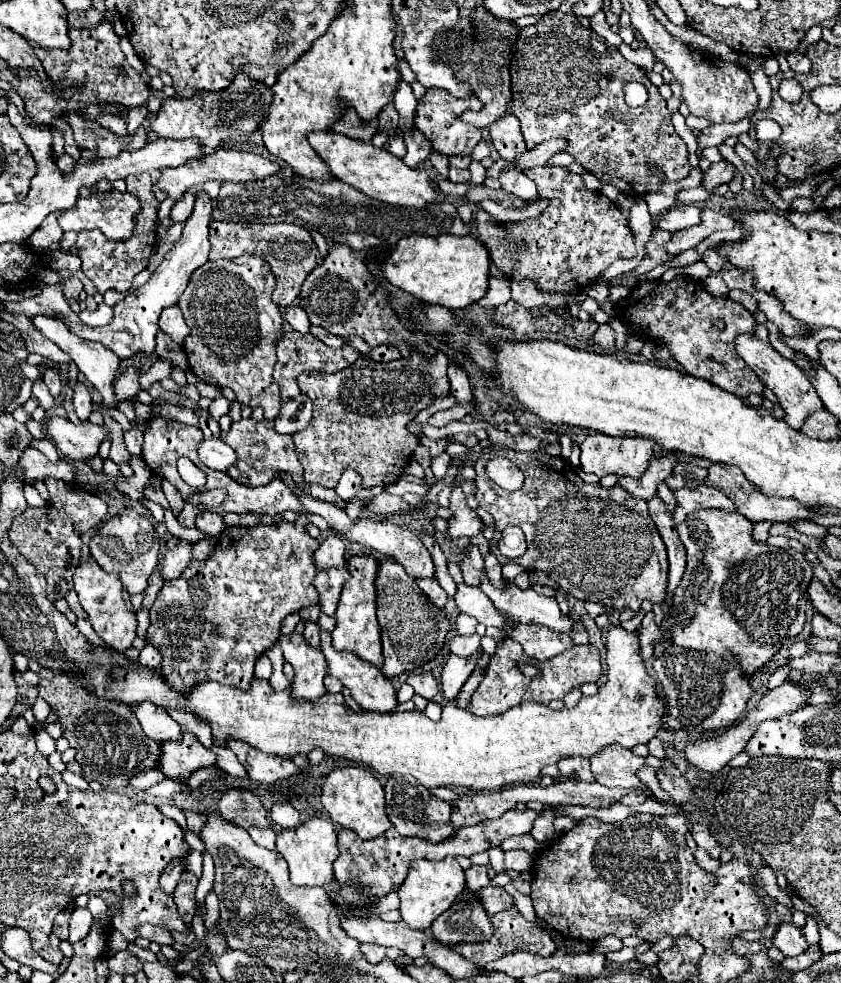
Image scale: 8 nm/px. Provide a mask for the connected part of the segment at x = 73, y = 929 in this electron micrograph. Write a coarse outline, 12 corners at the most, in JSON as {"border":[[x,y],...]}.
{"border":[[86,907],[74,909],[70,919],[70,943],[80,941],[92,925]]}

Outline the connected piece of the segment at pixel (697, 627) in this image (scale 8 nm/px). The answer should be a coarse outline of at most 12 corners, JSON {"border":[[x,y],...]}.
{"border":[[738,511],[678,525],[672,641],[752,677],[802,633],[812,565]]}

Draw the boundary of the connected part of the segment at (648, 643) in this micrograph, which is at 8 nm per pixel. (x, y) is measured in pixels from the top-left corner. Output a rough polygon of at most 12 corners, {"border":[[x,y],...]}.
{"border":[[646,613],[636,629],[640,657],[648,661],[658,643],[654,613]]}

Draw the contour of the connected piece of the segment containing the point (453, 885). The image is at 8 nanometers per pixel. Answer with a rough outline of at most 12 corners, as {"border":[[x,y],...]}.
{"border":[[454,857],[412,861],[398,891],[408,927],[428,929],[466,887]]}

